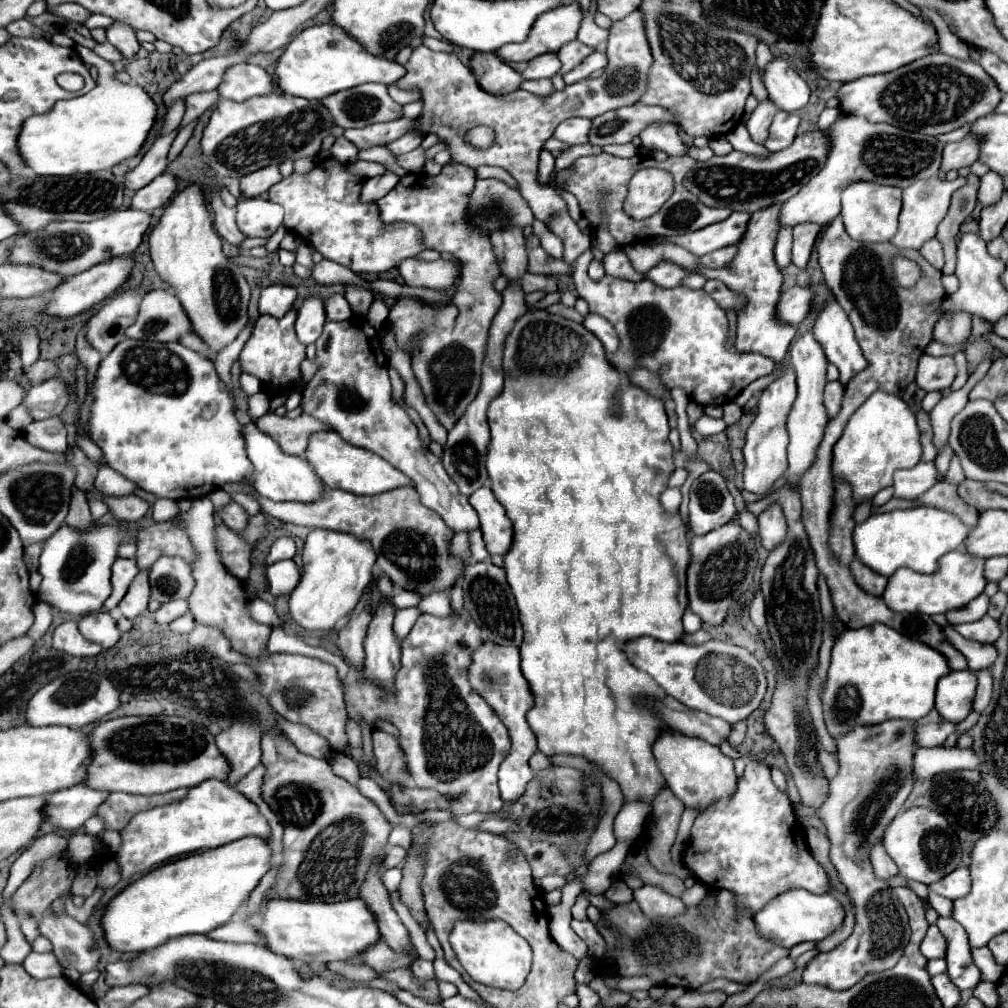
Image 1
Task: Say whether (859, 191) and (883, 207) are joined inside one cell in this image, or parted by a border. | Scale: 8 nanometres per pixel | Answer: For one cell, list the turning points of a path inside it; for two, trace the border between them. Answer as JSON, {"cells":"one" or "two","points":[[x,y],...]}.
{"cells":"one","points":[[871,200]]}

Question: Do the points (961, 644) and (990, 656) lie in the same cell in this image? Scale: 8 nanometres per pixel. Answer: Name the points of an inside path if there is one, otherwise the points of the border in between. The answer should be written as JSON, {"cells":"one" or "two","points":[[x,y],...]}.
{"cells":"one","points":[[976,653]]}

